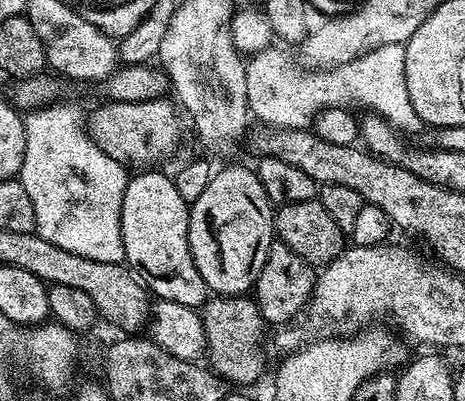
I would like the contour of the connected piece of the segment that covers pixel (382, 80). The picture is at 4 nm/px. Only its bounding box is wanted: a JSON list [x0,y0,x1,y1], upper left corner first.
[245,43,424,136]

